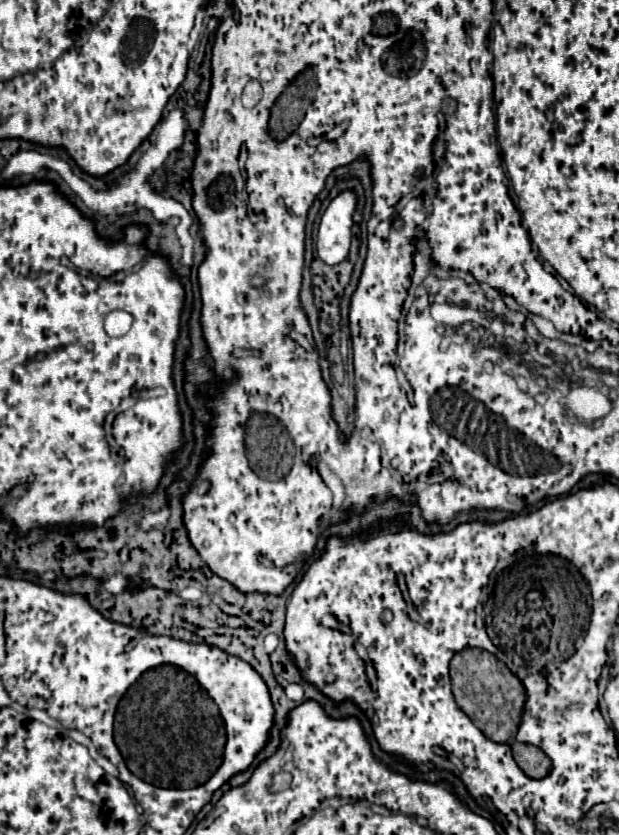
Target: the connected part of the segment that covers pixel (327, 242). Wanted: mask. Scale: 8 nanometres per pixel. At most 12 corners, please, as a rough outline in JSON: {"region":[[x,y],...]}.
{"region":[[354,190],[330,200],[320,218],[316,250],[326,264],[348,256]]}

